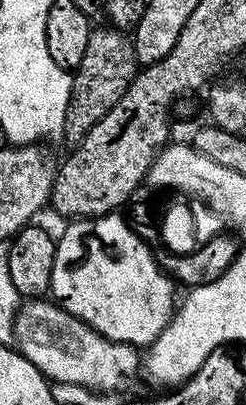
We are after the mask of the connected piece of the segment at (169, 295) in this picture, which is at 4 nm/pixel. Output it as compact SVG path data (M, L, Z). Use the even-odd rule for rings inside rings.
M108 213L95 218L76 218L74 221L68 222L67 228L63 231L63 236L58 236L55 245L55 256L53 257L53 277L51 278L50 298L58 303L60 307L70 313L73 317L77 317L85 325L89 325L97 333L101 333L109 341L114 343L127 343L130 347L136 349L146 348L152 344L156 337L165 329L172 318L173 312L177 307L177 298L175 299L176 284L170 275L159 266L159 260L156 252L151 252L152 248L143 240L137 232L132 229L130 222L126 218L123 219L119 213Z

